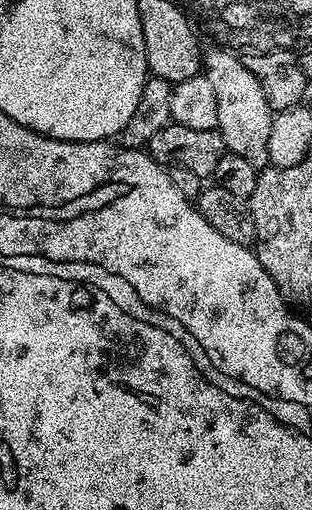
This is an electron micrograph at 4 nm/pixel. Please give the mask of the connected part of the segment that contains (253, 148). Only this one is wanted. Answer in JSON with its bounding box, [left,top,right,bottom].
[202,48,273,168]

